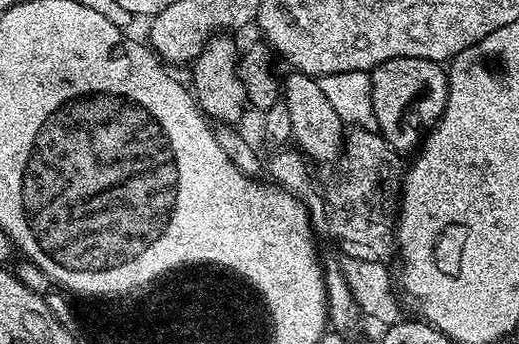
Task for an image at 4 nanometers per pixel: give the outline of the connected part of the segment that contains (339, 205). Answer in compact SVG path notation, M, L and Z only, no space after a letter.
M355 128L346 135L337 163L339 171L321 190L327 203L325 230L339 245L340 255L384 264L396 257L397 207L405 177L405 162L399 158L402 158L400 151L394 150L382 133Z

